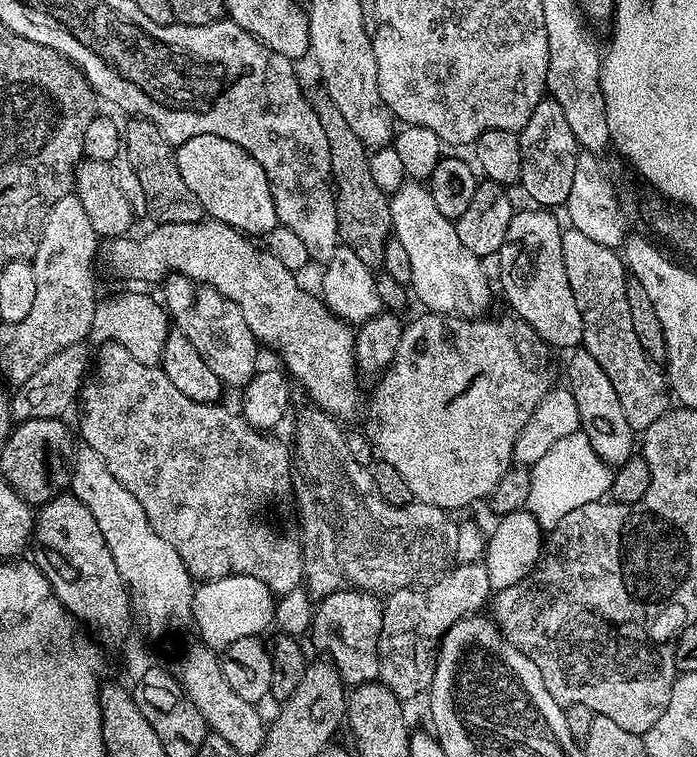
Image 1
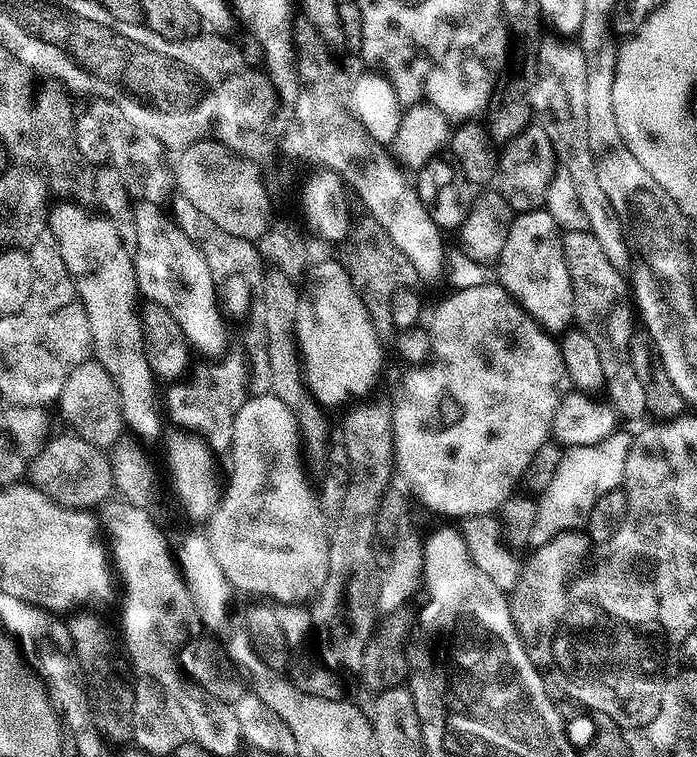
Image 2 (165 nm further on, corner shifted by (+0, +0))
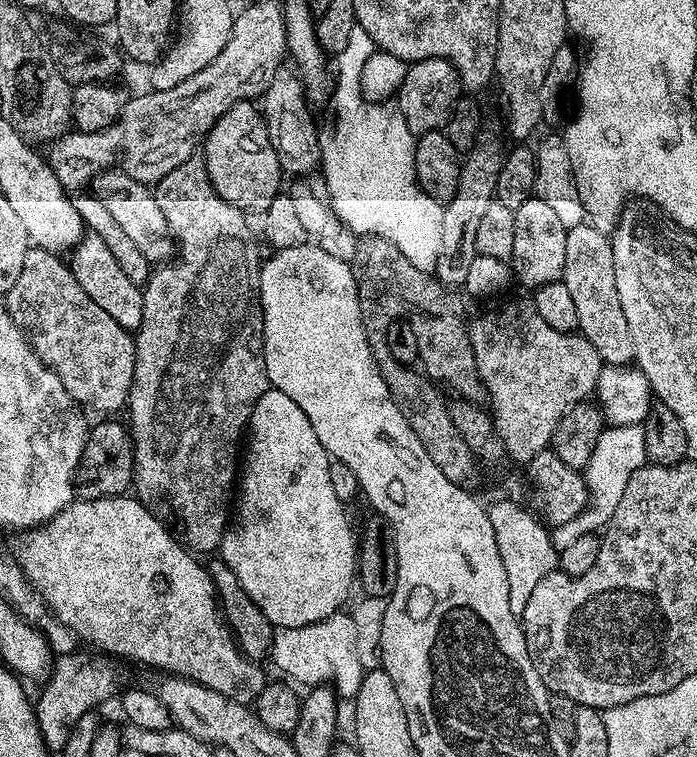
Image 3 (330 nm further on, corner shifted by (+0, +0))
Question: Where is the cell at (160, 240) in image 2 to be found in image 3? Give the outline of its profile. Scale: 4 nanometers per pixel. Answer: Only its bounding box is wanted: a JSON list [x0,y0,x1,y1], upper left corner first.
[90,170,173,262]

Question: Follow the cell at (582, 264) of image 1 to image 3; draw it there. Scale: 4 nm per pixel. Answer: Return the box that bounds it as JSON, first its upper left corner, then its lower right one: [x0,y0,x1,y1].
[563,222,635,365]

